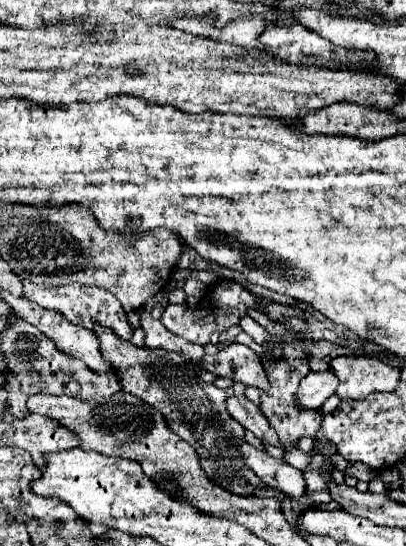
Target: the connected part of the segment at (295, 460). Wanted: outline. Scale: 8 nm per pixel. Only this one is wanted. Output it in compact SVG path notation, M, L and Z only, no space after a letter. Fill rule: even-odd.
M292 447L290 451L284 451L284 455L286 455L284 461L290 463L292 467L296 467L296 469L304 469L304 467L310 465L310 455L300 451L300 449L296 449L296 447Z

